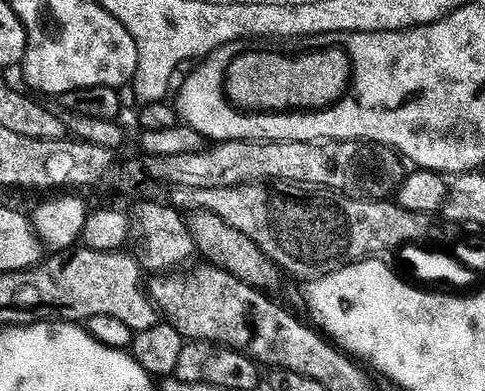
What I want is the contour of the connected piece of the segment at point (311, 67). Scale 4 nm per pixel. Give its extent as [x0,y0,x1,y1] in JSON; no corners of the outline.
[224,46,355,114]

